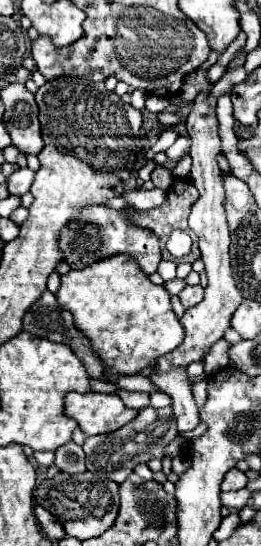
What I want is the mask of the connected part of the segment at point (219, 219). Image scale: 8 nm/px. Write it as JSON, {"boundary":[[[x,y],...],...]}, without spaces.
{"boundary":[[[209,94],[197,96],[185,124],[187,124],[187,134],[191,140],[189,154],[193,158],[193,168],[191,168],[189,180],[201,192],[201,198],[191,208],[189,228],[199,238],[199,250],[201,250],[201,258],[205,262],[205,272],[207,272],[209,284],[205,288],[203,302],[197,304],[195,308],[189,308],[181,318],[181,326],[185,328],[185,340],[181,342],[181,346],[177,350],[173,350],[157,360],[157,364],[155,364],[157,370],[169,368],[169,366],[173,366],[173,368],[185,366],[187,368],[191,362],[203,360],[203,356],[207,354],[211,344],[221,340],[225,330],[231,328],[229,326],[231,314],[239,308],[239,304],[243,300],[243,296],[239,294],[235,280],[231,276],[231,264],[229,264],[229,228],[227,228],[227,212],[225,212],[225,204],[223,204],[225,190],[223,190],[223,182],[221,182],[221,170],[215,160],[217,154],[221,152],[221,140],[219,140],[219,132],[217,132],[219,122],[217,122],[213,108],[209,106]]]}

